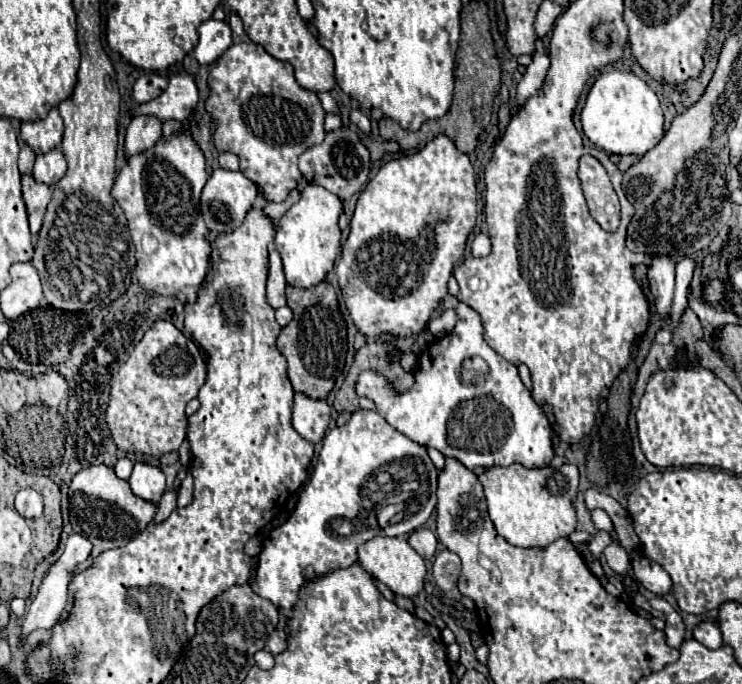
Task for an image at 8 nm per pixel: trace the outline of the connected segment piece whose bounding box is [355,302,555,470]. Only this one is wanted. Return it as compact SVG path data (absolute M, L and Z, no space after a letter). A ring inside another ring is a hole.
M457 304L457 326L447 336L431 342L419 356L413 372L415 384L407 392L397 392L393 382L377 370L363 370L355 390L359 398L375 402L377 412L413 442L437 448L443 456L459 460L465 468L493 468L523 464L543 468L555 456L551 426L519 378L517 366L499 356L483 338L481 316L467 304ZM479 356L487 362L483 378L463 378L463 362Z

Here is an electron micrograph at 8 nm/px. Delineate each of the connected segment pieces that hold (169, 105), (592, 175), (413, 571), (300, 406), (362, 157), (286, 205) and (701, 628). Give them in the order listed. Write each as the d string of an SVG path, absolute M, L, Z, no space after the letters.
M177 74L169 80L169 86L159 98L139 104L133 110L137 114L155 114L161 120L187 120L199 102L199 90L195 84L195 74Z
M585 154L579 160L579 180L583 186L583 194L587 198L587 206L591 216L599 222L599 226L607 232L615 232L621 222L619 200L609 182L605 168L597 158Z
M377 536L365 544L359 546L359 564L377 580L387 584L395 594L413 598L423 590L427 566L425 560L413 550L413 546L405 538L387 538L387 536Z
M303 392L295 394L293 426L309 442L319 442L331 422L331 410L325 400L309 398Z
M341 126L341 128L333 130L333 132L327 132L327 136L325 136L325 140L321 144L311 146L309 150L305 150L299 156L299 170L301 170L303 178L309 184L325 186L327 190L337 194L341 200L347 200L353 194L361 192L361 188L369 180L369 166L371 166L369 150L361 142L359 134L349 126Z
M291 190L289 196L287 196L283 202L279 202L279 204L269 202L269 204L265 204L263 210L265 210L267 216L271 216L271 218L277 222L277 220L279 220L279 218L281 218L281 216L283 216L283 214L285 214L297 200L299 200L299 190Z
M701 622L695 630L693 630L693 636L697 642L701 642L703 646L707 648L721 648L723 646L723 638L721 638L721 630L717 624L711 624L711 622Z

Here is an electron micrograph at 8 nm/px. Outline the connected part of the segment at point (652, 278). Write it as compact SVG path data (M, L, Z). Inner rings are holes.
M653 256L647 272L649 288L653 294L655 308L661 316L667 316L673 302L675 288L675 262L671 256Z

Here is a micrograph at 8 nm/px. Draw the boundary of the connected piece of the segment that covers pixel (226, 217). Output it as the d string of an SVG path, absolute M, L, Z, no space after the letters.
M223 168L213 170L201 194L201 214L207 228L217 234L233 232L235 228L239 228L239 224L243 224L243 218L247 210L255 204L255 198L257 198L257 186L243 172L231 172Z

